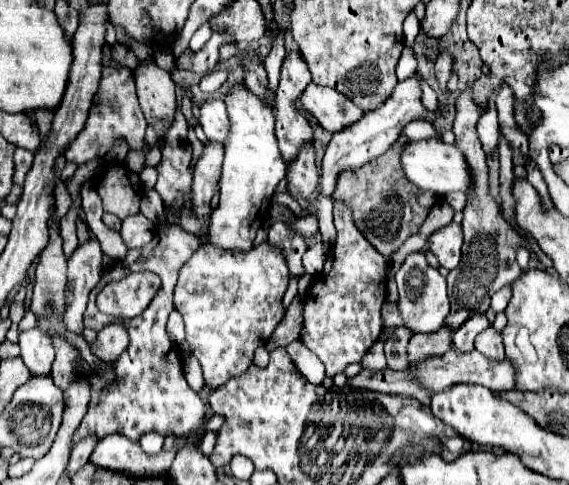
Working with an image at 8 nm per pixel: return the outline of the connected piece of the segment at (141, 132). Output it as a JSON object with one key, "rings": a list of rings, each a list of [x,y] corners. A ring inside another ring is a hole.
{"rings":[[[111,66],[103,68],[103,82],[99,86],[99,104],[91,108],[91,114],[87,118],[87,126],[79,132],[79,136],[75,138],[75,142],[71,142],[71,146],[67,148],[67,162],[73,162],[77,166],[93,160],[93,158],[101,158],[105,156],[105,152],[117,142],[117,140],[127,140],[129,148],[139,150],[143,146],[143,138],[145,138],[145,116],[141,112],[141,106],[137,102],[137,92],[135,92],[135,82],[131,76],[129,68],[121,68],[115,70]]]}

